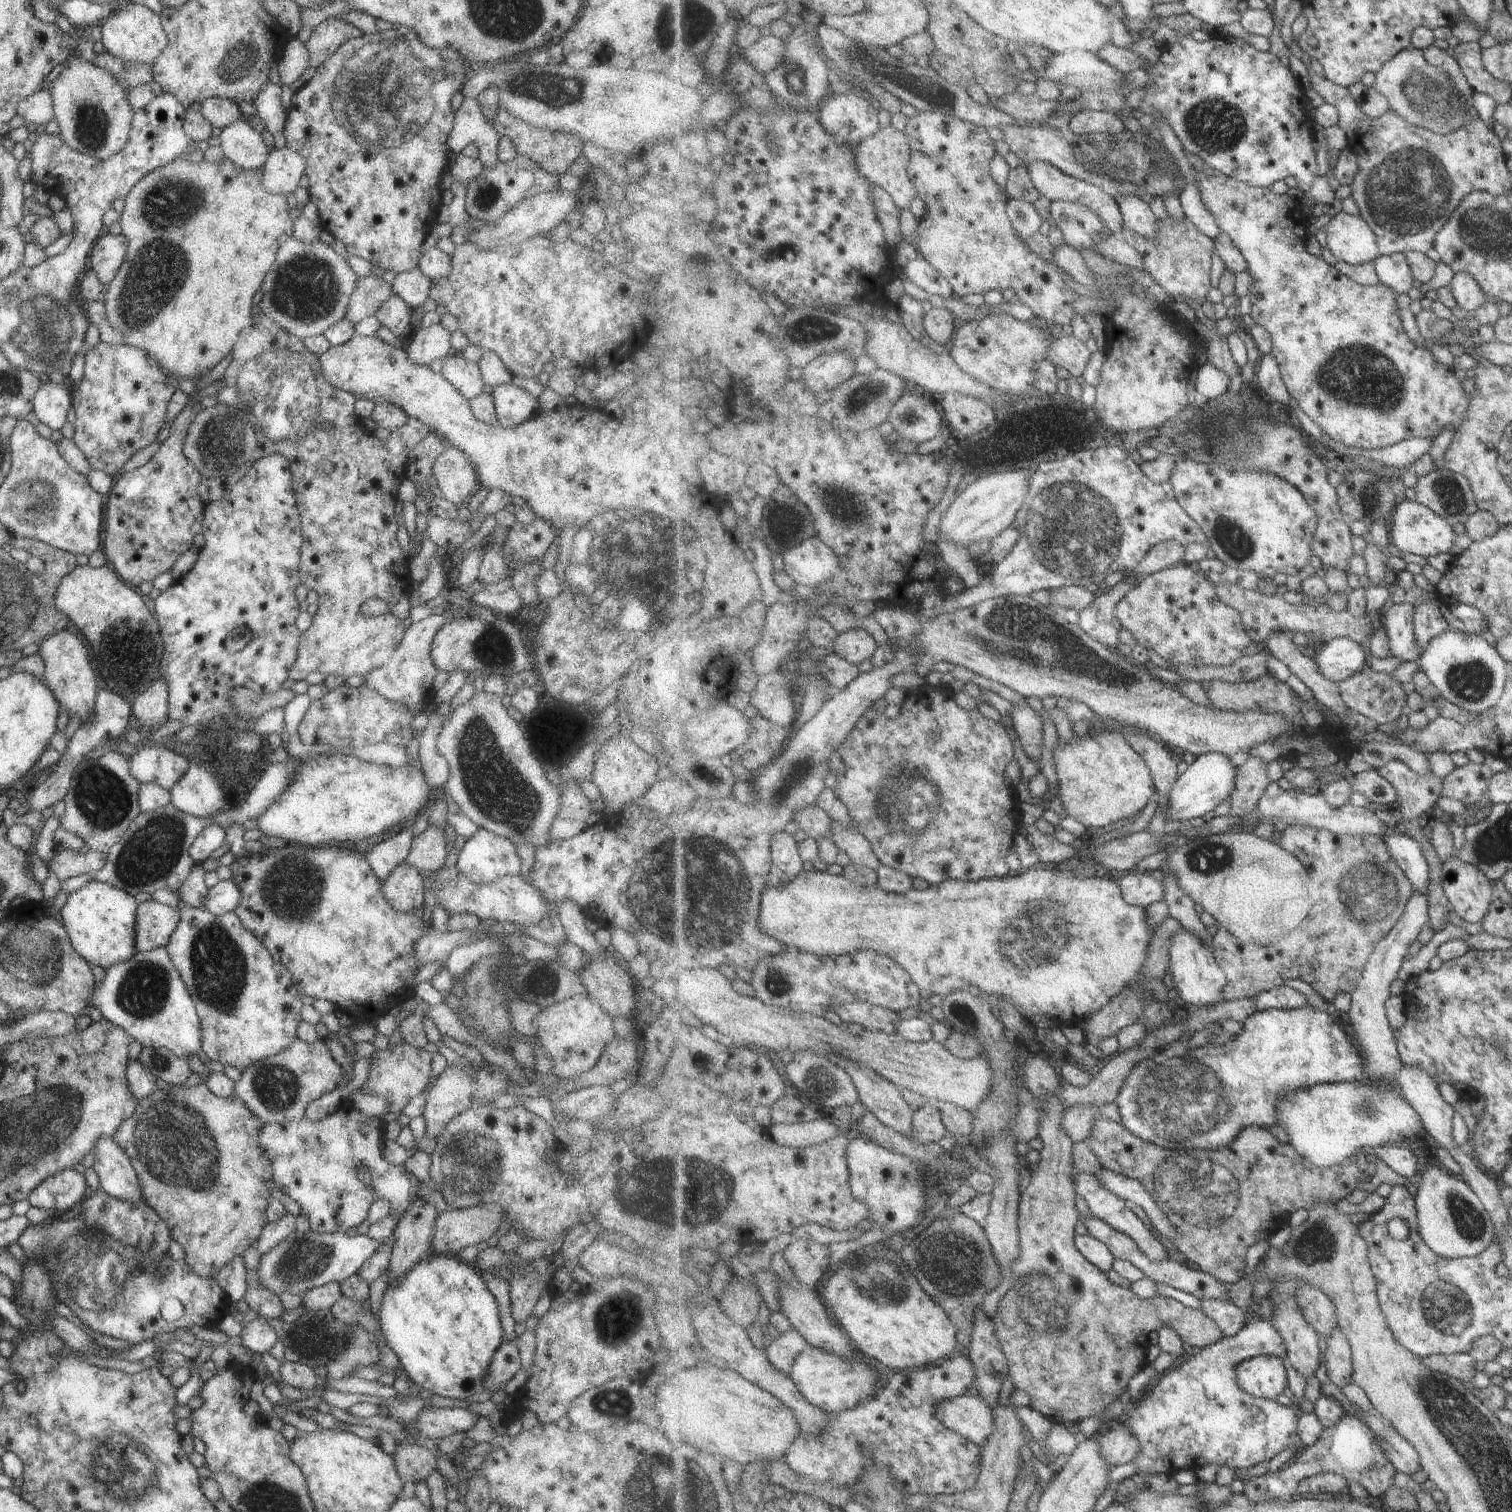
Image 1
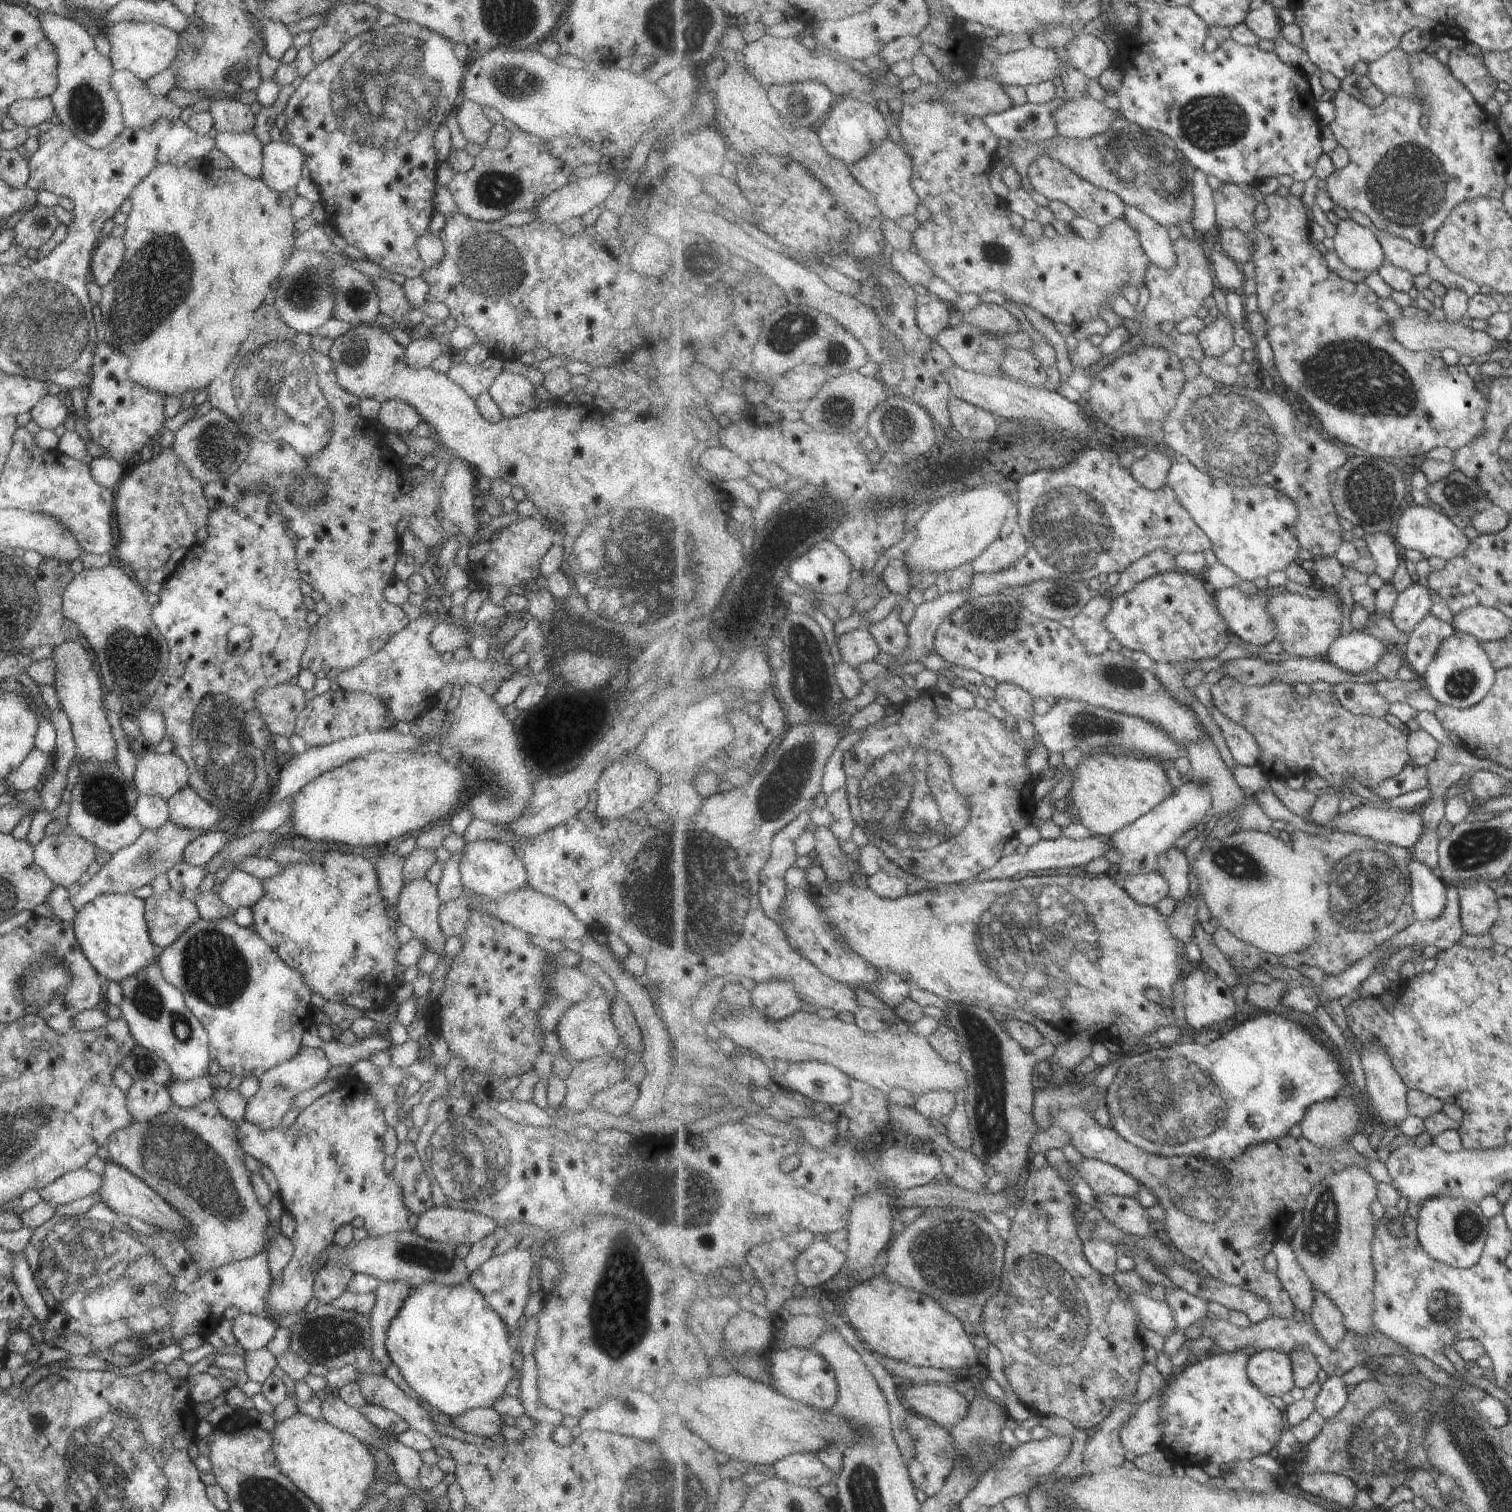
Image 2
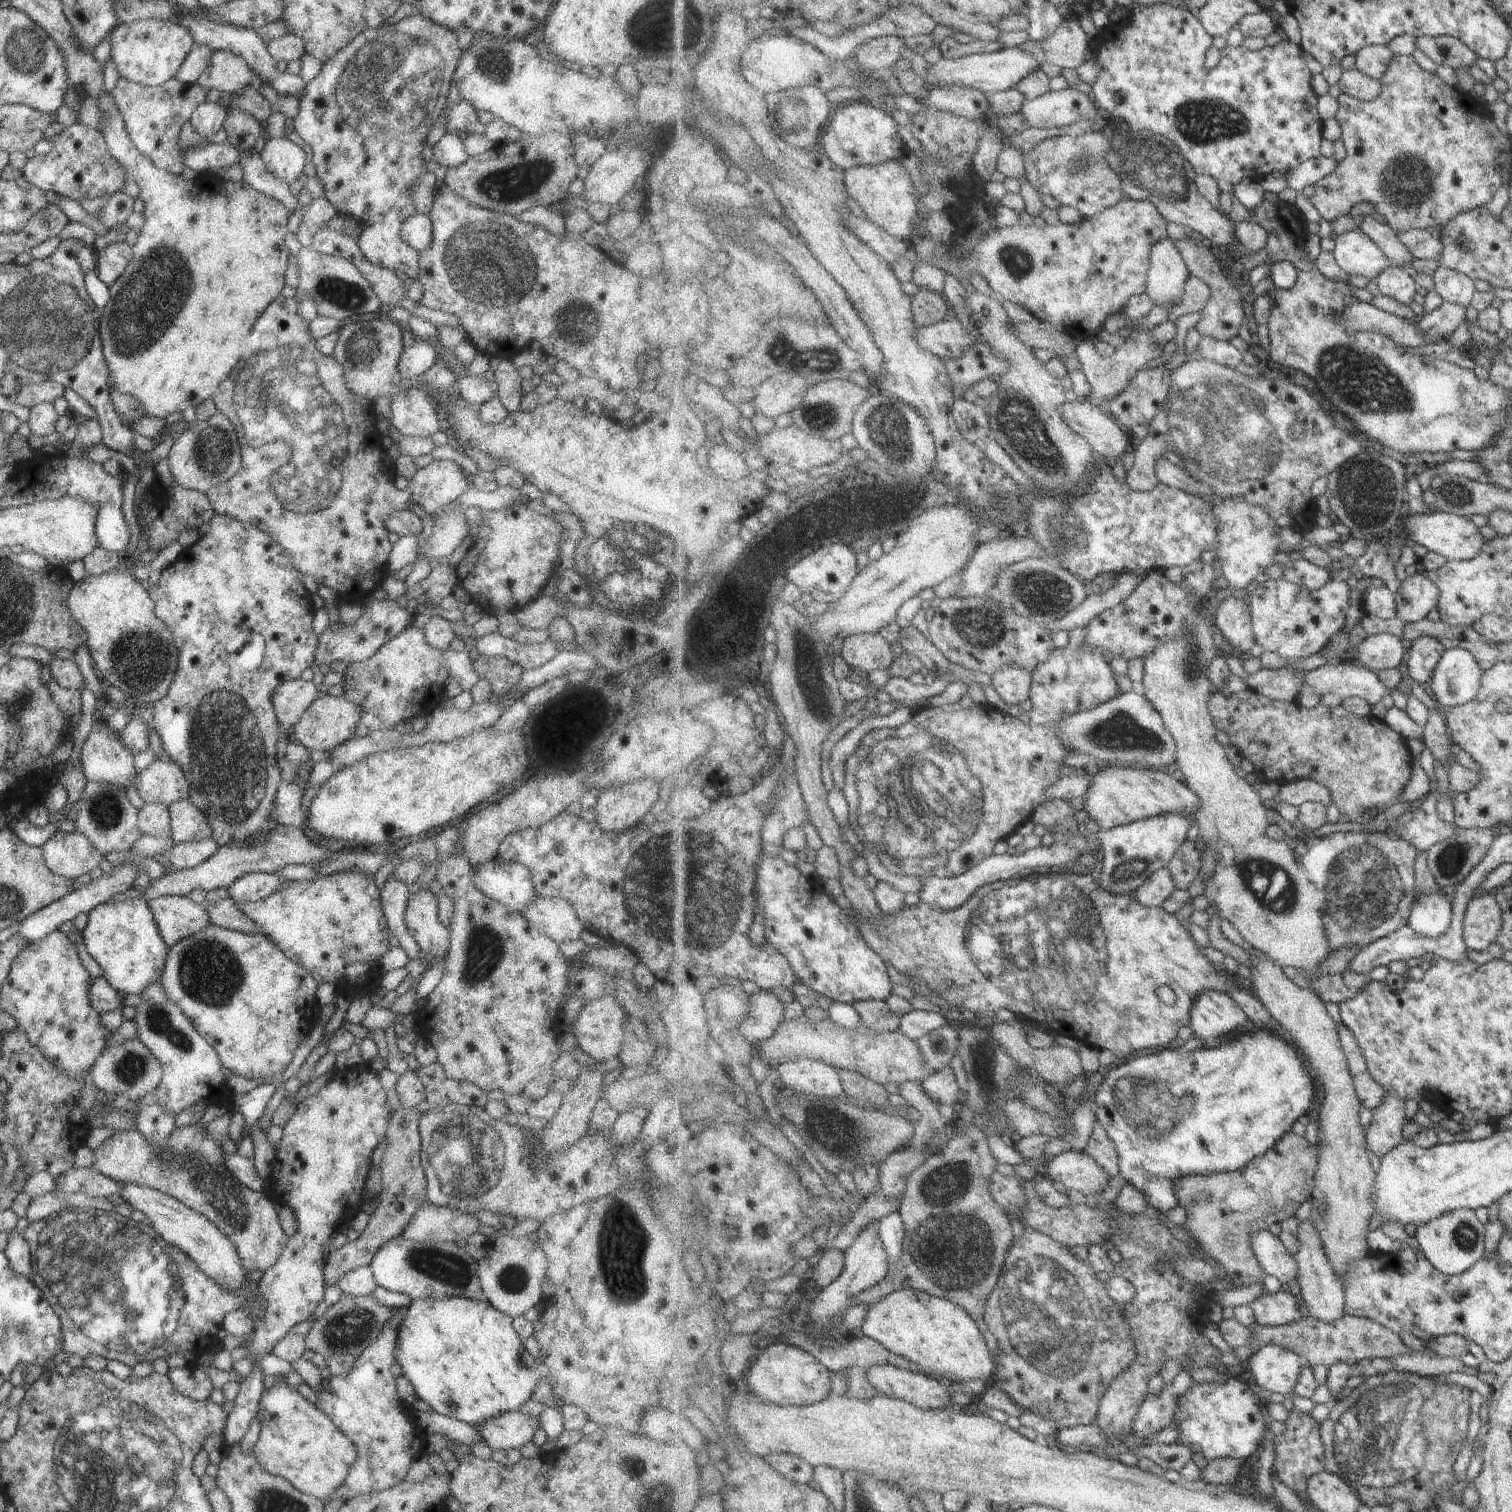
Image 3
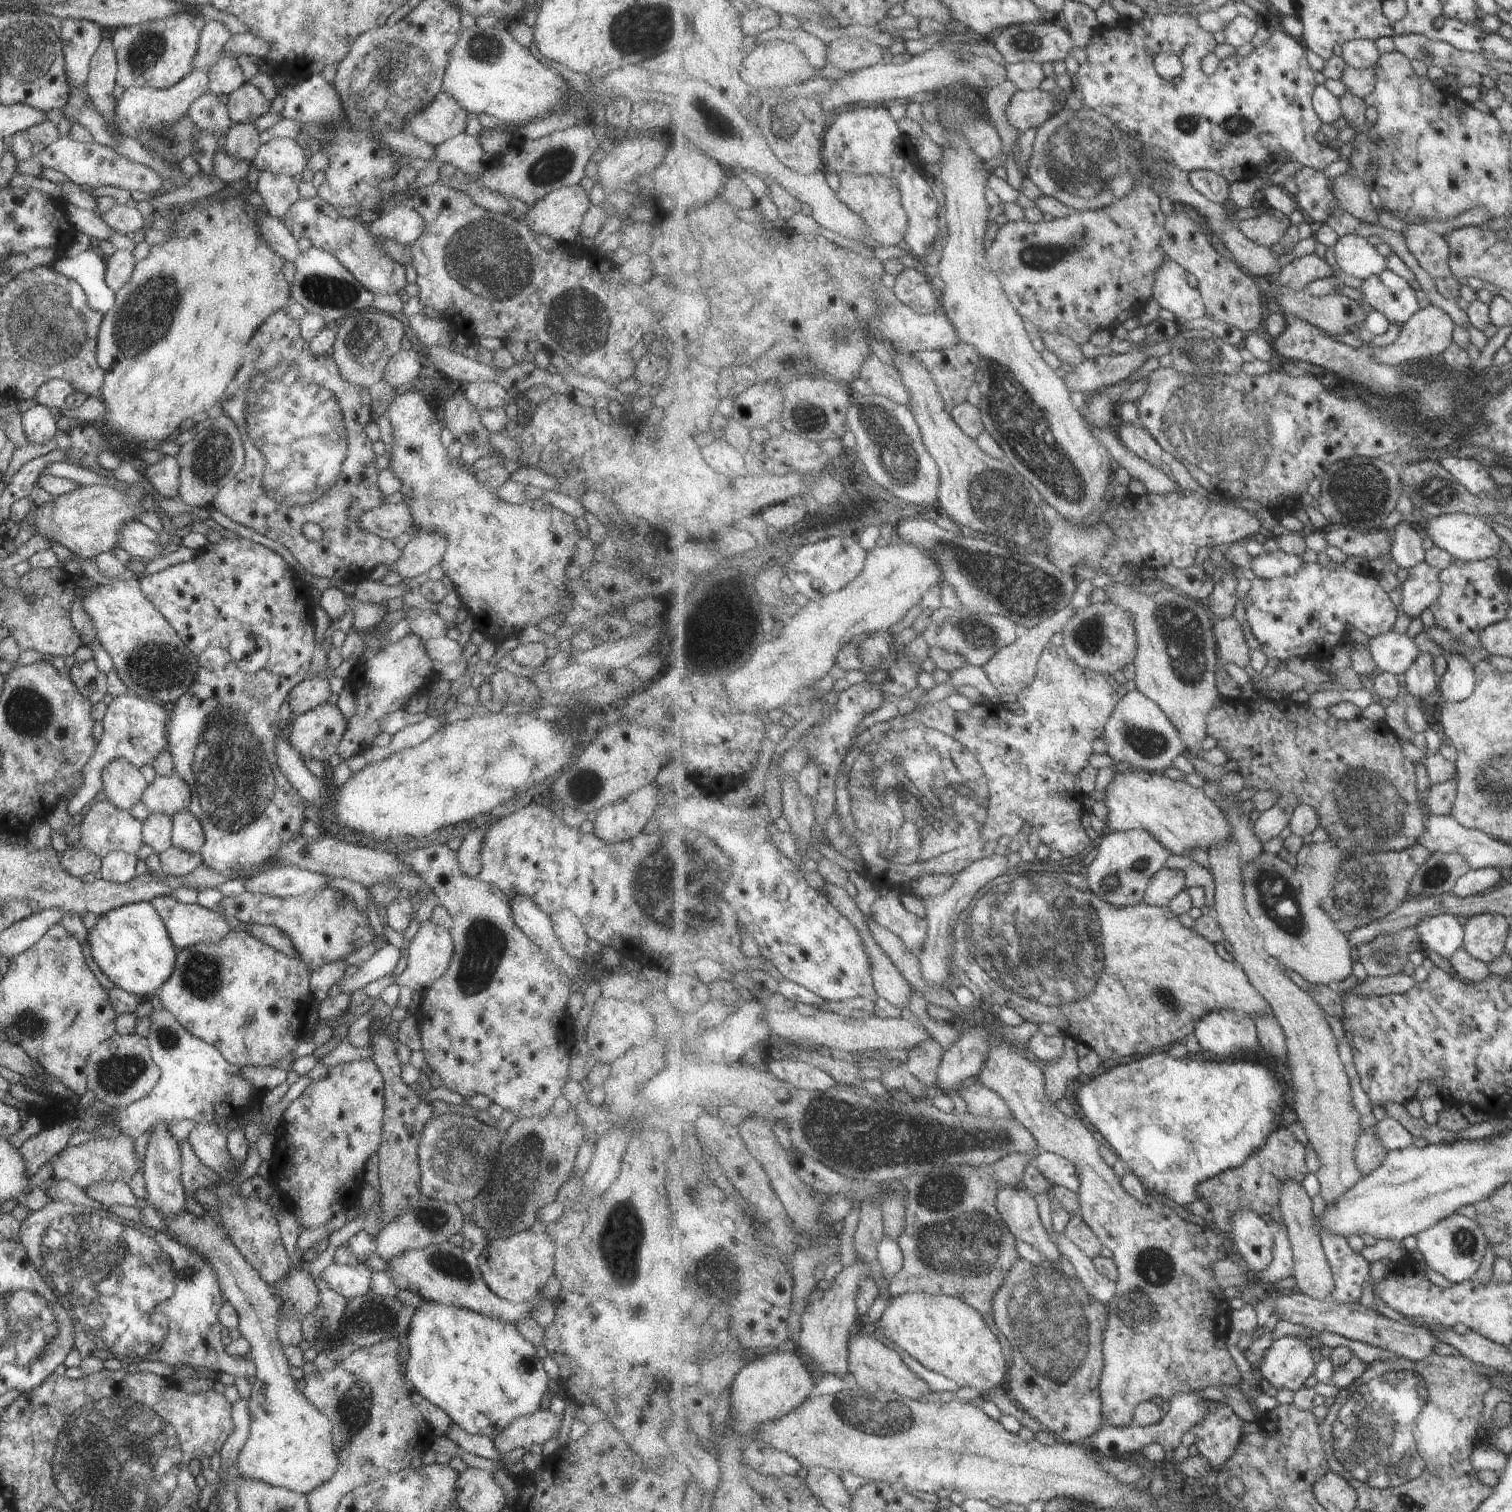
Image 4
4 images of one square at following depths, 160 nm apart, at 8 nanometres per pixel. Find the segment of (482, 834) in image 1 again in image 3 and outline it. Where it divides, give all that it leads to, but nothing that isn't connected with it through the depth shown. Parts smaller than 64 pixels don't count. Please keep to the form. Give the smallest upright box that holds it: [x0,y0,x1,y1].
[472,855,538,914]

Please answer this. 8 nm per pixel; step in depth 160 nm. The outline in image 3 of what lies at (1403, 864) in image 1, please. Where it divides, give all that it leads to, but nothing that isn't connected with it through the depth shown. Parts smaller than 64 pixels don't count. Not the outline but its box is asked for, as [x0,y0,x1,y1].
[1410,891,1453,938]

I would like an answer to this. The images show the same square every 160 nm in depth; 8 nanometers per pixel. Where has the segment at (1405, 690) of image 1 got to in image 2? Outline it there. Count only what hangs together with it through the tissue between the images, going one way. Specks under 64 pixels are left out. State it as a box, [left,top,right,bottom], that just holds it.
[1333,683,1390,718]

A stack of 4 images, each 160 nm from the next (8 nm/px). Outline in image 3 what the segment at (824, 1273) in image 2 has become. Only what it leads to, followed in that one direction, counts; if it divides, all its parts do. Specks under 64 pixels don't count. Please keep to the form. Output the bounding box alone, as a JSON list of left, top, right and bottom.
[811,1246,846,1289]

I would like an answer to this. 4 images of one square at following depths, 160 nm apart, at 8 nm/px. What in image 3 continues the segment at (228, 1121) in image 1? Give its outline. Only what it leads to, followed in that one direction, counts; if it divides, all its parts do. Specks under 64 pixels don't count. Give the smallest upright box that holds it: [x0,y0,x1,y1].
[94,1122,289,1274]

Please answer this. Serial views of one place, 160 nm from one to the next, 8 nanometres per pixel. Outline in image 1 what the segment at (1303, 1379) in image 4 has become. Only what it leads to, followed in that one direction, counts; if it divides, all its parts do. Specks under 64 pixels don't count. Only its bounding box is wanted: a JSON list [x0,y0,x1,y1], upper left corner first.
[1237,1355,1289,1400]

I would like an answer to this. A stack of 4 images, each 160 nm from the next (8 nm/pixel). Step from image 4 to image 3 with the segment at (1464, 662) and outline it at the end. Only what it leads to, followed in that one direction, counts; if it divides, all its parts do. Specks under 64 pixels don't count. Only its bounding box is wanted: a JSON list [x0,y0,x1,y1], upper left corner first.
[1433,648,1483,709]

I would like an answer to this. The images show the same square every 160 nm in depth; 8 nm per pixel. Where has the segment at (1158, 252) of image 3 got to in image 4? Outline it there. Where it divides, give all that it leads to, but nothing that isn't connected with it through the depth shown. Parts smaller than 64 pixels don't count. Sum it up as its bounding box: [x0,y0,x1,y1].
[1153,256,1207,326]

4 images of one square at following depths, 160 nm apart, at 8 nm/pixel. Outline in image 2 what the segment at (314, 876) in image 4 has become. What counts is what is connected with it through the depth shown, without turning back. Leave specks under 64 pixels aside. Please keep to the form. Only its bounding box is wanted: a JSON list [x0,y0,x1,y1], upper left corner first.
[217,869,264,909]

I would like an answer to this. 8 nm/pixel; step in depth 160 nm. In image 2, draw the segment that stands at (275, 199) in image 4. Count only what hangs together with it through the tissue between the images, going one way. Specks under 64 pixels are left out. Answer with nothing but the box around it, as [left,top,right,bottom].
[216,132,264,178]

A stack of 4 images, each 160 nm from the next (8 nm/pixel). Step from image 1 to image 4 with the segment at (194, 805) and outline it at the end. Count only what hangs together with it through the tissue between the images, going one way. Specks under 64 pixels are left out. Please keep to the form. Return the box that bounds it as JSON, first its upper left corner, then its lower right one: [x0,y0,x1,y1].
[171,811,205,853]

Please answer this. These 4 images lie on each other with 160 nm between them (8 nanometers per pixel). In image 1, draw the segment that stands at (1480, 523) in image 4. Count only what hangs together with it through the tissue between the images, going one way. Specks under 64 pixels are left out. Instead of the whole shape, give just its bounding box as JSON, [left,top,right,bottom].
[1391,499,1458,557]

